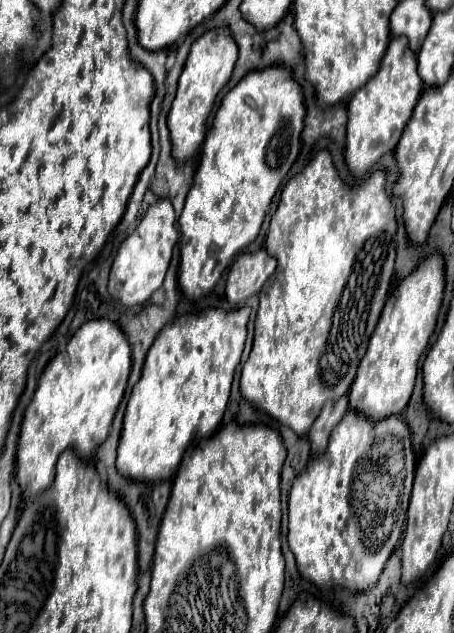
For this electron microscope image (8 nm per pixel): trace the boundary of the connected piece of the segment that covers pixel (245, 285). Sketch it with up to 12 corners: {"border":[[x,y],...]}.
{"border":[[263,248],[239,254],[227,274],[225,296],[239,304],[275,272]]}

